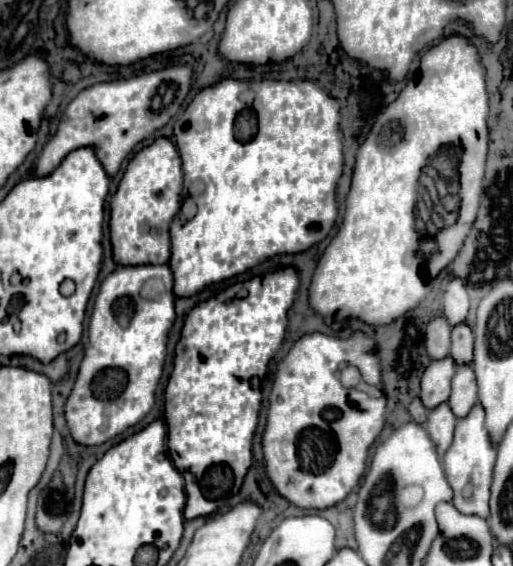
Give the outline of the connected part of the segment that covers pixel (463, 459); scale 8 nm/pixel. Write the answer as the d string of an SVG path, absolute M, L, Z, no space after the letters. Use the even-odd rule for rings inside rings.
M475 404L467 416L457 420L455 438L443 456L443 468L455 492L453 506L459 512L481 516L485 520L489 518L489 486L491 486L495 456L497 456L495 444L491 442L491 436L485 428L485 410L481 404Z

